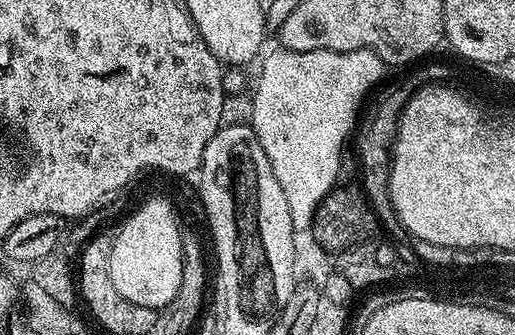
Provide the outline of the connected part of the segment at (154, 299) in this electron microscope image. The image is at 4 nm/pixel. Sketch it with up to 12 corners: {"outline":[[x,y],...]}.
{"outline":[[169,200],[146,201],[117,230],[110,274],[128,303],[163,309],[182,250]]}

